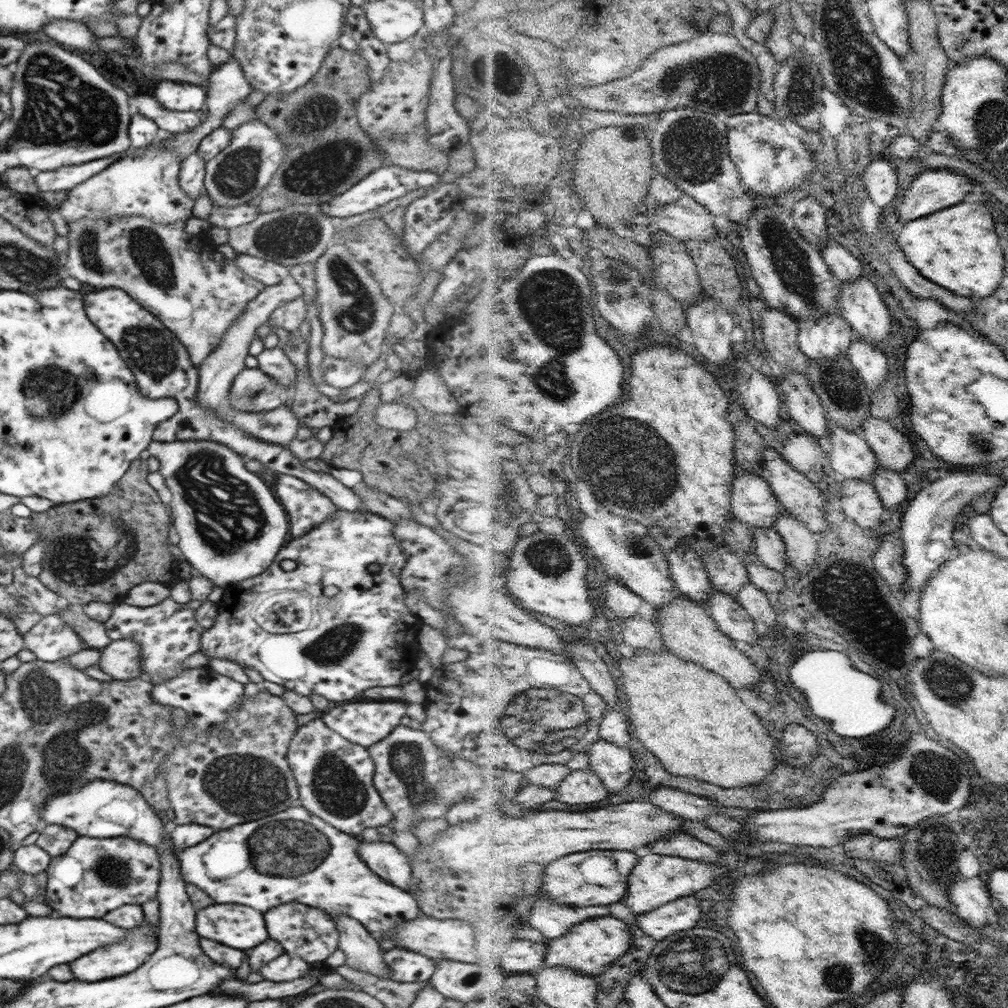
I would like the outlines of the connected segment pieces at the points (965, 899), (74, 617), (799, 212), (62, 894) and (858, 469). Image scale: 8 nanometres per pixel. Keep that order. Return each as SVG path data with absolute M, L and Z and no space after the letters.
M956 876L950 884L950 899L956 904L956 914L972 928L988 926L988 912L992 908L991 894L980 878Z
M80 609L60 610L58 614L66 624L70 625L80 635L86 648L103 649L112 641L108 637L104 623L91 619Z
M812 195L807 196L804 201L796 204L792 215L804 239L812 245L818 245L824 252L831 246L828 214L826 208L816 198Z
M79 836L63 854L51 857L46 868L48 906L60 917L102 918L127 904L156 900L162 863L158 851L130 837L90 838Z
M830 424L830 441L827 443L828 449L832 454L834 468L843 480L866 480L872 481L874 474L880 470L880 462L877 453L872 449L864 428L848 430L838 424Z

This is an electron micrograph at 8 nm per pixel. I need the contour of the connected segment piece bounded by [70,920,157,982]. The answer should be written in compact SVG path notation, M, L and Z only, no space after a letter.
M145 922L137 928L132 929L132 934L128 936L128 940L118 942L114 946L104 946L96 952L84 954L82 958L74 960L70 964L70 970L76 980L82 982L100 982L100 980L108 980L108 978L116 978L116 976L124 976L134 972L136 968L140 968L146 959L157 949L157 926L153 926Z

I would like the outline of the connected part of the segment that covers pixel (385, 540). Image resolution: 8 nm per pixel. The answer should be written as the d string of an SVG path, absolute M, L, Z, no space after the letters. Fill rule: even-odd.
M339 509L330 522L328 520L320 522L316 528L308 530L308 534L304 534L302 538L290 536L280 548L280 554L276 554L276 562L268 566L262 574L224 588L218 608L226 608L226 612L232 612L232 616L221 614L216 616L214 626L202 632L199 652L210 659L234 661L242 668L243 665L254 667L265 681L276 683L291 691L296 688L296 693L304 696L317 694L332 702L354 700L369 688L399 686L405 675L416 669L420 650L417 634L424 625L420 617L412 613L404 603L407 592L400 582L400 574L406 564L406 558L408 555L404 553L398 539L394 537L392 521L368 511L348 512L348 510ZM282 560L294 560L296 568L292 571L283 570L280 567ZM372 564L380 566L380 570L376 573L370 572L368 566ZM246 614L268 634L290 634L304 632L304 630L316 632L318 646L312 650L312 656L310 656L312 666L298 666L294 674L296 680L284 680L284 678L278 678L276 674L272 676L270 670L266 670L266 666L260 664L256 656L258 650L250 650L250 646L246 646L246 628L242 628L246 622L240 620L240 616L246 616Z

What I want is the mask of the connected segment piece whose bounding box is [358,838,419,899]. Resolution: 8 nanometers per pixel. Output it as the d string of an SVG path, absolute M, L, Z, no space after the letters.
M358 838L358 853L364 861L366 861L366 865L370 867L377 875L380 875L384 880L394 884L394 886L398 886L402 888L402 890L408 891L415 898L419 899L418 894L414 892L410 892L410 884L412 884L412 867L410 865L410 858L405 854L402 854L398 848L393 845L393 843L388 842L368 842L361 838Z

